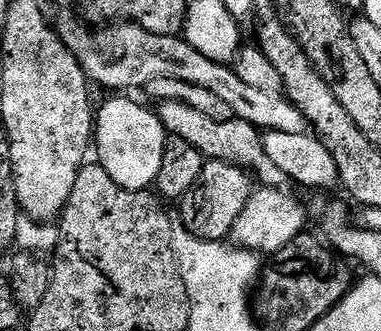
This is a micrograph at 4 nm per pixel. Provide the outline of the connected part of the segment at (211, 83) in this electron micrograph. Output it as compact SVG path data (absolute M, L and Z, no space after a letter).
M67 19L63 24L58 24L57 30L63 44L71 50L73 57L77 57L81 69L92 84L100 83L108 87L111 93L131 93L134 87L146 89L149 81L157 81L157 77L189 81L189 85L201 85L201 89L209 89L209 93L221 97L221 101L227 102L229 109L233 109L236 119L253 124L260 132L308 134L307 118L282 90L270 91L245 85L245 81L237 77L234 66L209 61L209 57L197 53L197 49L193 49L193 45L189 45L179 35L149 33L149 29L138 27L130 21L112 22L108 31L94 35L90 31L92 28L86 22L83 23Z

